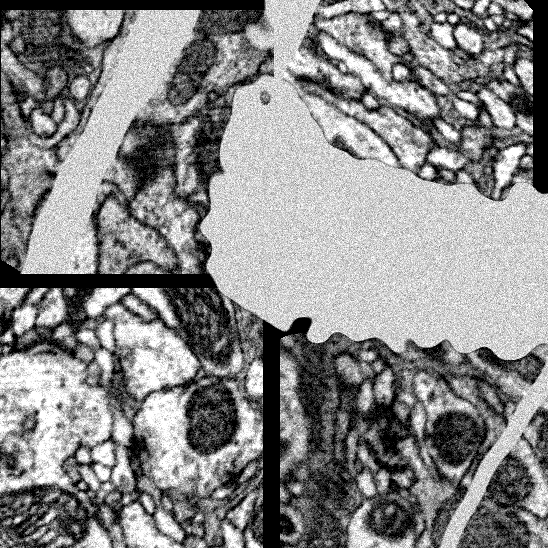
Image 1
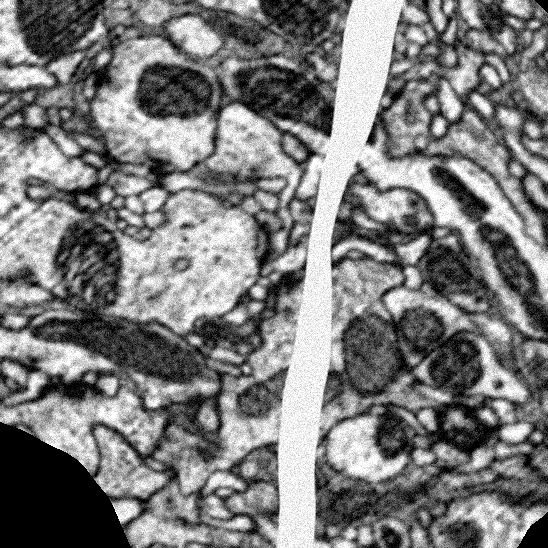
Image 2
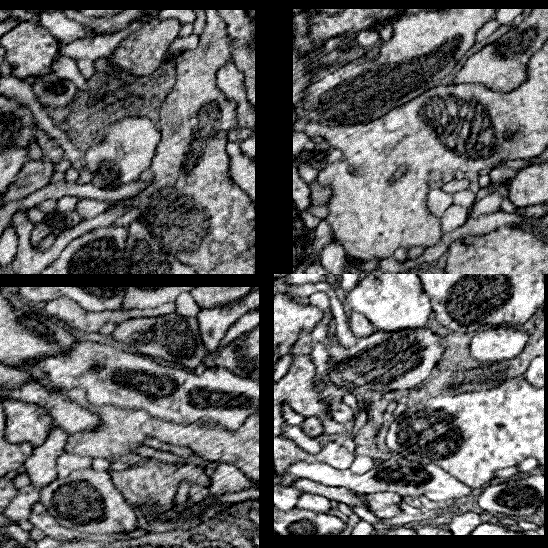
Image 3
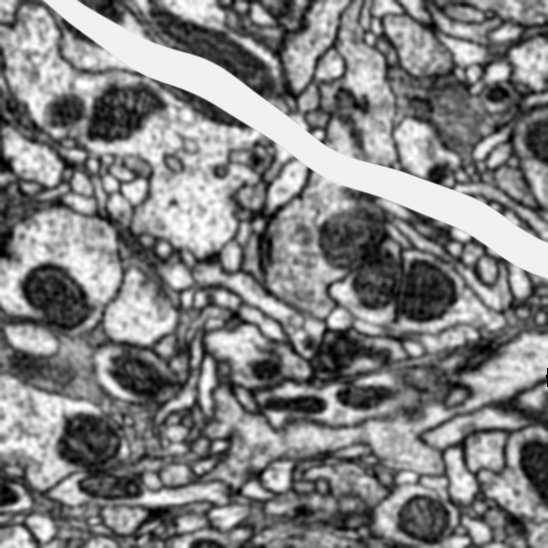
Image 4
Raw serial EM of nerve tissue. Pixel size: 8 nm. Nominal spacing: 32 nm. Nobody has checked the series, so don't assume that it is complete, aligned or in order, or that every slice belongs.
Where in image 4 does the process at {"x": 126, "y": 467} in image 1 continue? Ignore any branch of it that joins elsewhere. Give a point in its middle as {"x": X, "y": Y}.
{"x": 81, "y": 183}

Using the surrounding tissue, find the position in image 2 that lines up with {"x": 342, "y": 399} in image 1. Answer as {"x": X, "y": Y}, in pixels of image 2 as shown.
{"x": 511, "y": 473}

